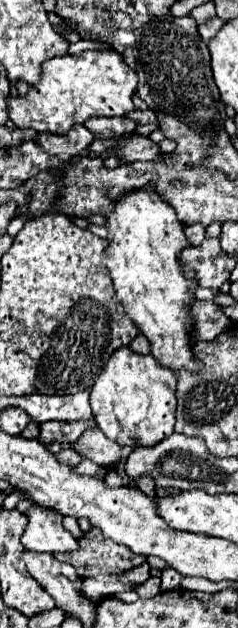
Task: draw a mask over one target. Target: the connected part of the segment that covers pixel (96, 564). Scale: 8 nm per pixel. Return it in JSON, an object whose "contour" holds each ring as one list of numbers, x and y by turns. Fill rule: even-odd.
{"contour":[[91,527,79,539,79,549,71,553,55,553,59,561,71,563,79,577,95,577,95,575,119,575,133,567,139,567,147,561,147,557,139,557,131,553,125,545,119,545,111,539,105,539,101,529]]}

